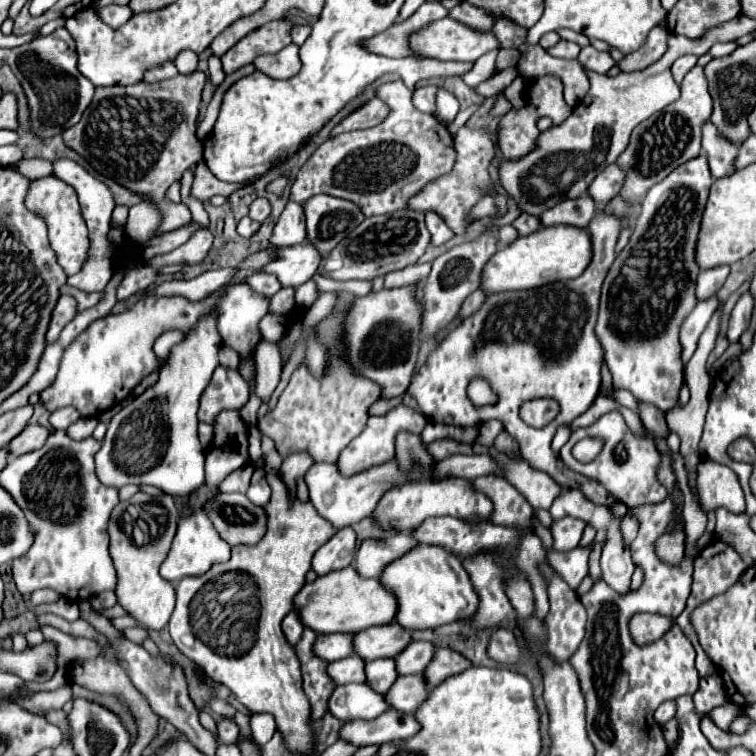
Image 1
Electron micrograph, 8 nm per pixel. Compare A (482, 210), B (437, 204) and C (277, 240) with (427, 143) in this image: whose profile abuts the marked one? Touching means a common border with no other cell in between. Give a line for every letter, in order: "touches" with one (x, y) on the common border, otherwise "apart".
A: apart
B: touches (439, 176)
C: touches (296, 201)

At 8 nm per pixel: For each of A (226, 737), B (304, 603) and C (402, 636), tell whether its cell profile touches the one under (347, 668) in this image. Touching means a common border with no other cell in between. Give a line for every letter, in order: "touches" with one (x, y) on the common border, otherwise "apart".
A: apart
B: apart
C: touches (359, 656)

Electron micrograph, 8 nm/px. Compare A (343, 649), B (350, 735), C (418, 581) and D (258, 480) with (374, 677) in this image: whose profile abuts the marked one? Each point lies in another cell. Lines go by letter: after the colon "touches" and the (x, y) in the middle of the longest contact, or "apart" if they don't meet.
A: apart
B: apart
C: apart
D: apart

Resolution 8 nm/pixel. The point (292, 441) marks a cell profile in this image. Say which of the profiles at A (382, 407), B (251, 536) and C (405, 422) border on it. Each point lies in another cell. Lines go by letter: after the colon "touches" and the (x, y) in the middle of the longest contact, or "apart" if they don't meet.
A: touches (370, 405)
B: apart
C: touches (352, 439)

